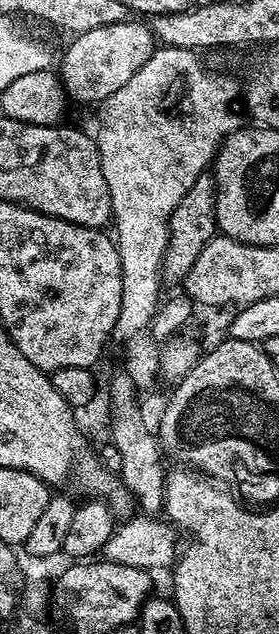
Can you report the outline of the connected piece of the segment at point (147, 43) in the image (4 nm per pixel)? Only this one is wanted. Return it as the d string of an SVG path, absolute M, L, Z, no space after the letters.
M133 21L106 24L72 39L74 42L66 48L65 55L59 58L60 80L72 97L74 94L77 98L100 104L119 92L119 88L123 88L123 84L127 84L127 80L131 80L131 76L135 76L143 64L147 64L155 49L155 37L144 21Z

